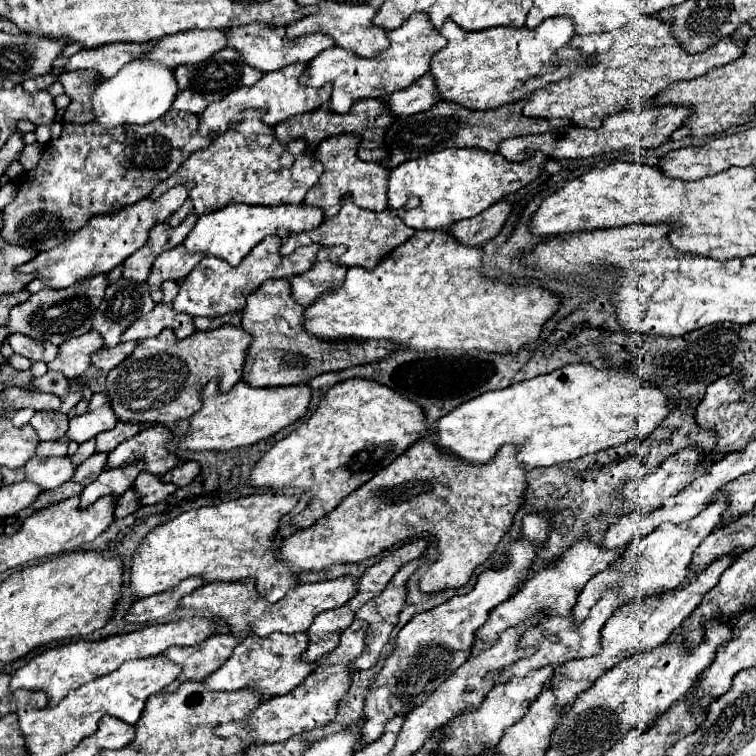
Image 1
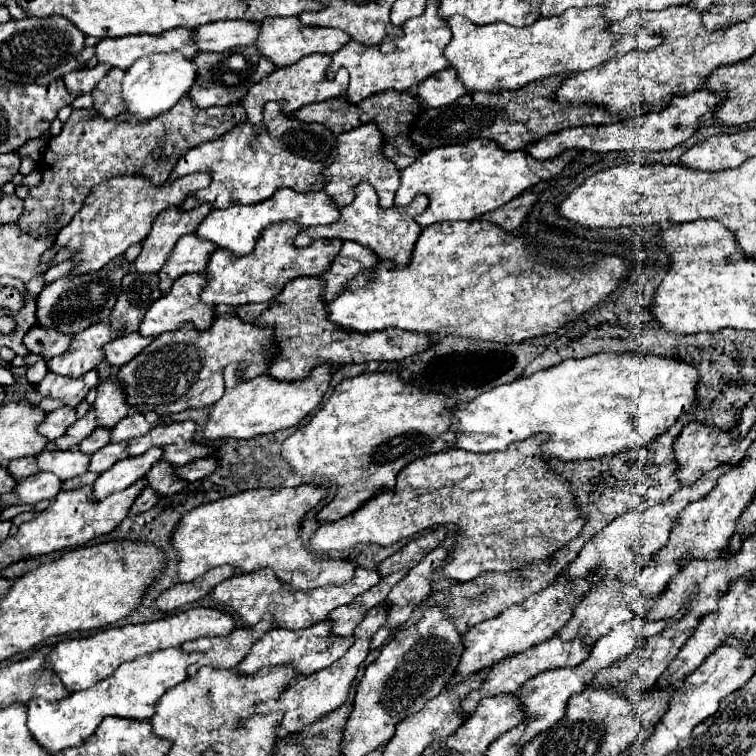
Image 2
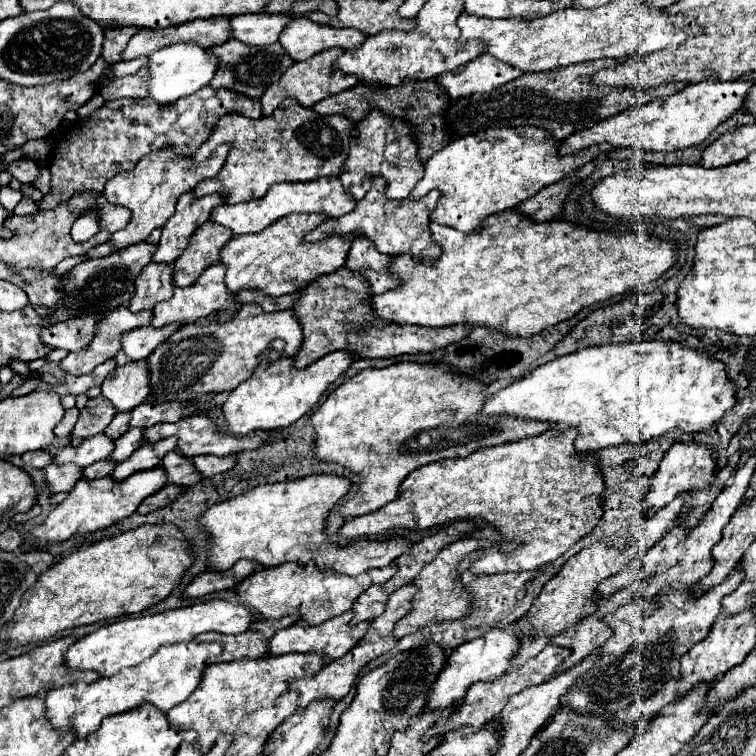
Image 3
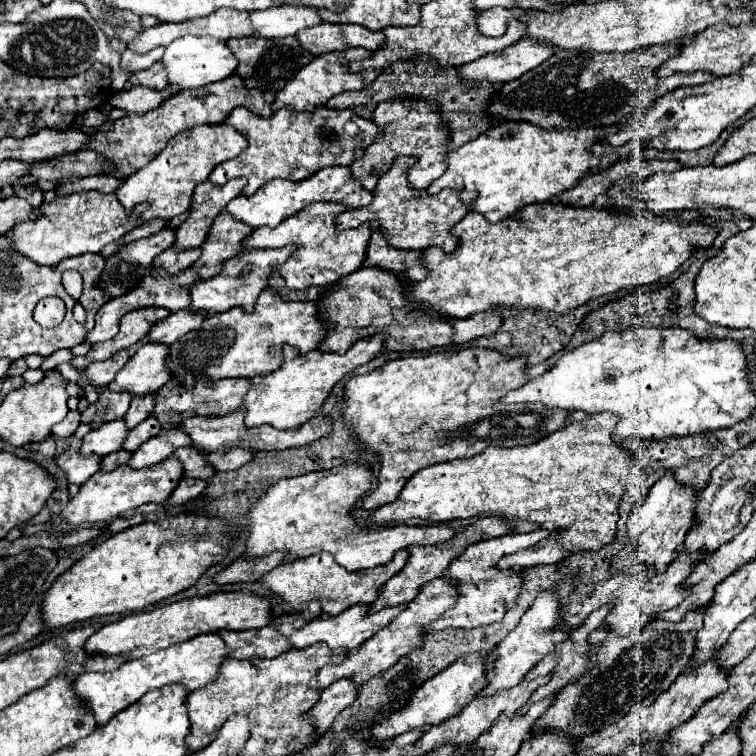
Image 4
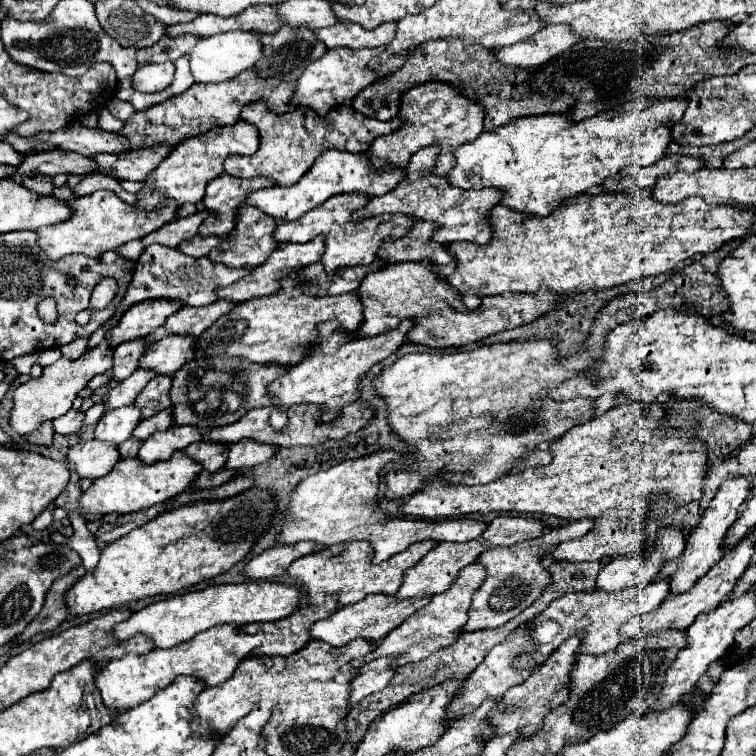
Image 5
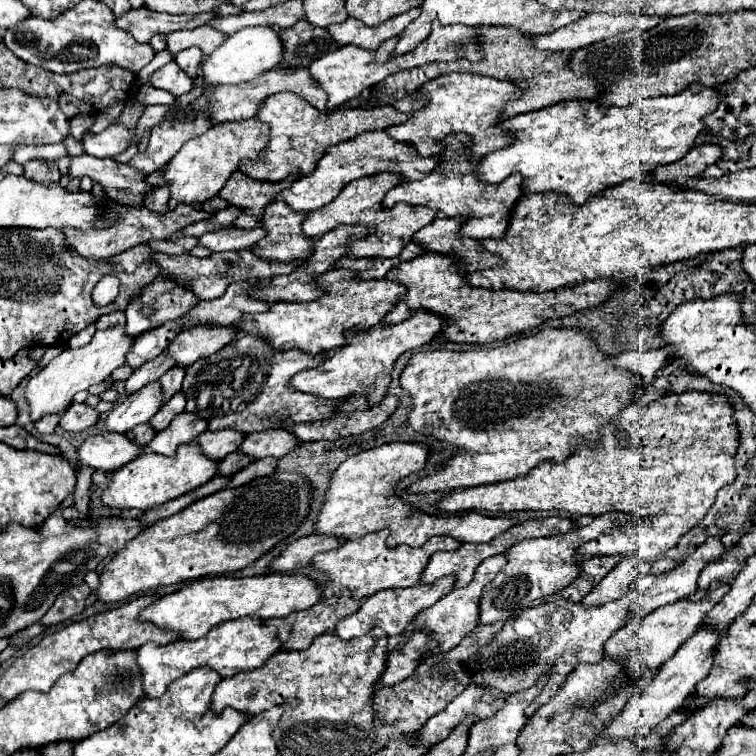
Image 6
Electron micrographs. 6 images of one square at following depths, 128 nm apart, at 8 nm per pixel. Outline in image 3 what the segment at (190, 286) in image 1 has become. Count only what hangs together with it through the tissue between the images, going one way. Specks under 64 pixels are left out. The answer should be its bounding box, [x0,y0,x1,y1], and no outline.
[220,214,352,296]

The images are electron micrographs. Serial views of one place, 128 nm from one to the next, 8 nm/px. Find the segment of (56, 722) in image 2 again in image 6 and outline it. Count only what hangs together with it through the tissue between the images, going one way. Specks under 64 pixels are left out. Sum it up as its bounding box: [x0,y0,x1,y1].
[138,616,282,698]

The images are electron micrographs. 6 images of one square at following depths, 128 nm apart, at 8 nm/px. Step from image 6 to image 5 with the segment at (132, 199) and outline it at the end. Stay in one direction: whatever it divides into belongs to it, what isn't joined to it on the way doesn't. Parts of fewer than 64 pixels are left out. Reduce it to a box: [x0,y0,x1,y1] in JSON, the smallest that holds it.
[10,150,98,182]

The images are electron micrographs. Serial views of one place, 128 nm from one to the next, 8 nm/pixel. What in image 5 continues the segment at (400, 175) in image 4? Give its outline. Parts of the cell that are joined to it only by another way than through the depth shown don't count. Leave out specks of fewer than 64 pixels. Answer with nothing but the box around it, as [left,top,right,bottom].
[354,146,504,246]

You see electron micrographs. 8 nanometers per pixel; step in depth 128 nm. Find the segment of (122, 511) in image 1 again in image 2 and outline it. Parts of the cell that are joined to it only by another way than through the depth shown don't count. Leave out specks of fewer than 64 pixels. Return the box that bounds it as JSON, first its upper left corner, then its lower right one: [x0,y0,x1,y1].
[130,488,162,514]

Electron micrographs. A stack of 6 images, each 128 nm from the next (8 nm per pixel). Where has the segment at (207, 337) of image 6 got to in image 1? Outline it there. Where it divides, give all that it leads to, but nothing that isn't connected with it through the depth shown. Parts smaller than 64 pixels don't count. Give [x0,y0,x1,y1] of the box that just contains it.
[68,394,116,444]

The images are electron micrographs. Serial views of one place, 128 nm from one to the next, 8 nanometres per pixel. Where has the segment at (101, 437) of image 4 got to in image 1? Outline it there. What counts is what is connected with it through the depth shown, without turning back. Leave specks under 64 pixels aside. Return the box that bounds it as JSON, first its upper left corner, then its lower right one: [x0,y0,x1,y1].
[24,456,76,490]

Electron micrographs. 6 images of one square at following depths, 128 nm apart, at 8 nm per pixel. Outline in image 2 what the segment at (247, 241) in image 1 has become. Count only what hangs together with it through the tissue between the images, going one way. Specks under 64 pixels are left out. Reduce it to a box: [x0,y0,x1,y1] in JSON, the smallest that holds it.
[196,188,340,256]

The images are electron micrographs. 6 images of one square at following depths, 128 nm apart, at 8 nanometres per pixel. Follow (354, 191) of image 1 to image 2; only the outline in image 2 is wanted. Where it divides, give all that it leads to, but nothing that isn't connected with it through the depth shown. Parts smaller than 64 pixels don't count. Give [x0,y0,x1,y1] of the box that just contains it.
[324,124,400,208]

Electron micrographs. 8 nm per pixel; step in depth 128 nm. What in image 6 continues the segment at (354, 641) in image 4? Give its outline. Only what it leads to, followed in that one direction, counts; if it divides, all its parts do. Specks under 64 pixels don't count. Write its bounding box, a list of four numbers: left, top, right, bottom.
[336,574,456,640]

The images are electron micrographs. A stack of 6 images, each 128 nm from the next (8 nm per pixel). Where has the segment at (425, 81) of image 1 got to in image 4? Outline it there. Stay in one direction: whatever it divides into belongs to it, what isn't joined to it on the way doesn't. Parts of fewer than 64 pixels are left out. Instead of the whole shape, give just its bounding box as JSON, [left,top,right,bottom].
[460,40,554,82]

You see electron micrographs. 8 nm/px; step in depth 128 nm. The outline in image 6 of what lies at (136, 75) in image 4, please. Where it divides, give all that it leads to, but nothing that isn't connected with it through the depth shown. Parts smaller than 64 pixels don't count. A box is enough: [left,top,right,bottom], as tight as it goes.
[150,60,196,98]

